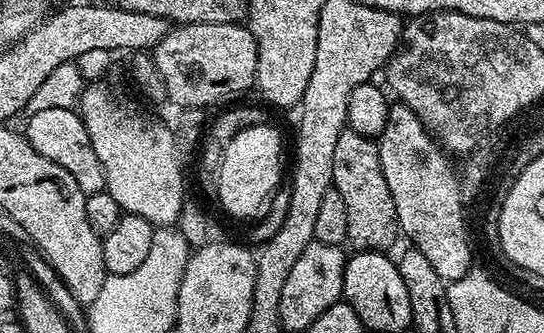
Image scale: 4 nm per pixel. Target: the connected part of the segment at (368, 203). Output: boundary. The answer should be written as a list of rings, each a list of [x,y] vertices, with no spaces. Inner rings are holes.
[[[346,127],[335,143],[335,163],[333,164],[333,188],[343,195],[347,207],[347,241],[357,251],[376,249],[389,251],[399,238],[395,199],[391,199],[391,187],[383,179],[383,167],[379,159],[377,141],[359,135]]]

